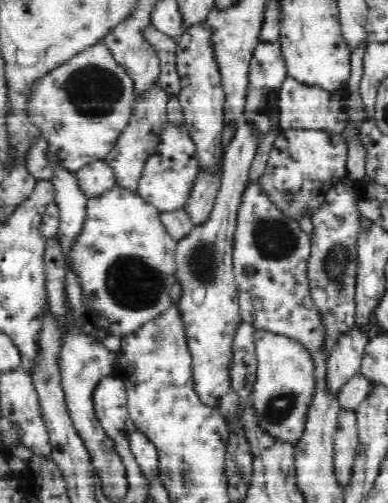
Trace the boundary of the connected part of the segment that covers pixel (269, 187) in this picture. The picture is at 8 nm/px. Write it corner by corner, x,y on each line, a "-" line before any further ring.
326,129
281,130
266,163
264,175
261,177
263,189
267,190
271,200
289,217
299,217
298,213
309,208
311,213
321,203
322,197
333,187
332,179
342,181
347,177
348,143
342,132

